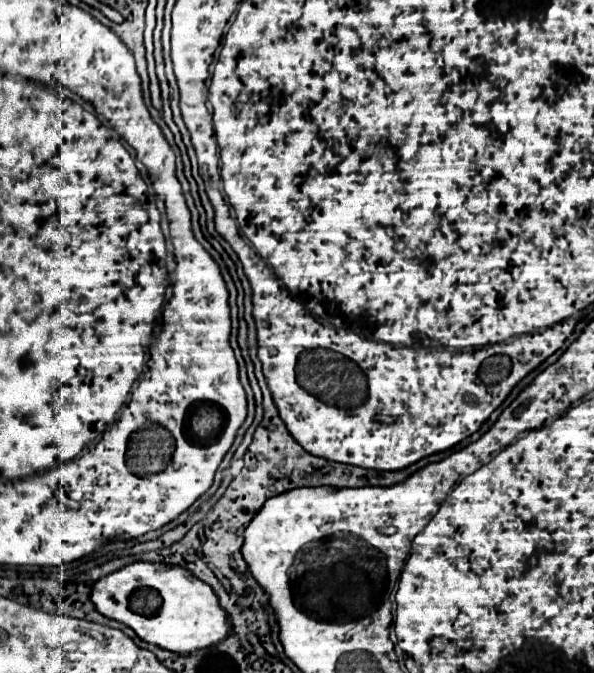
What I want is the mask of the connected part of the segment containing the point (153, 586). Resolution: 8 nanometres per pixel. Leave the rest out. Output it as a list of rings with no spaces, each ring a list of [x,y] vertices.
[[[143,561],[129,563],[109,573],[107,577],[101,577],[91,589],[91,601],[101,615],[129,625],[143,641],[159,645],[161,649],[169,649],[173,653],[193,653],[193,651],[205,649],[225,639],[231,631],[227,615],[219,607],[219,601],[213,589],[207,583],[193,577],[183,567],[161,567],[161,563],[143,563]]]

